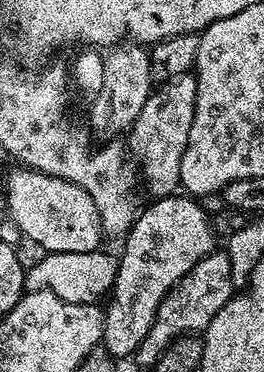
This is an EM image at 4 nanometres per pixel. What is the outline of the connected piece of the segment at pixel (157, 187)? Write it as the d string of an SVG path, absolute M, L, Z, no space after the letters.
M190 72L159 83L151 91L148 102L144 102L144 110L140 110L136 122L128 130L129 151L140 169L141 179L143 176L150 183L151 197L171 195L179 187L180 162L188 146L188 134L192 130L194 111L198 105L197 93L198 79Z

